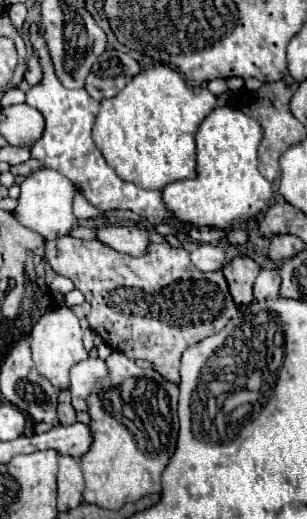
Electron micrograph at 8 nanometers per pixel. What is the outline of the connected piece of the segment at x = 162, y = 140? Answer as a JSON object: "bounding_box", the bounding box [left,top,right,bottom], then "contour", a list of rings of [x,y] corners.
{"bounding_box":[93,65,215,189],"contour":[[[155,65],[151,69],[143,69],[115,99],[105,99],[101,103],[101,111],[97,115],[93,127],[93,139],[107,165],[115,169],[115,173],[141,189],[163,189],[169,183],[193,179],[195,171],[195,133],[201,121],[213,111],[215,95],[207,91],[206,83],[202,87],[191,87],[185,79],[169,65]]]}

